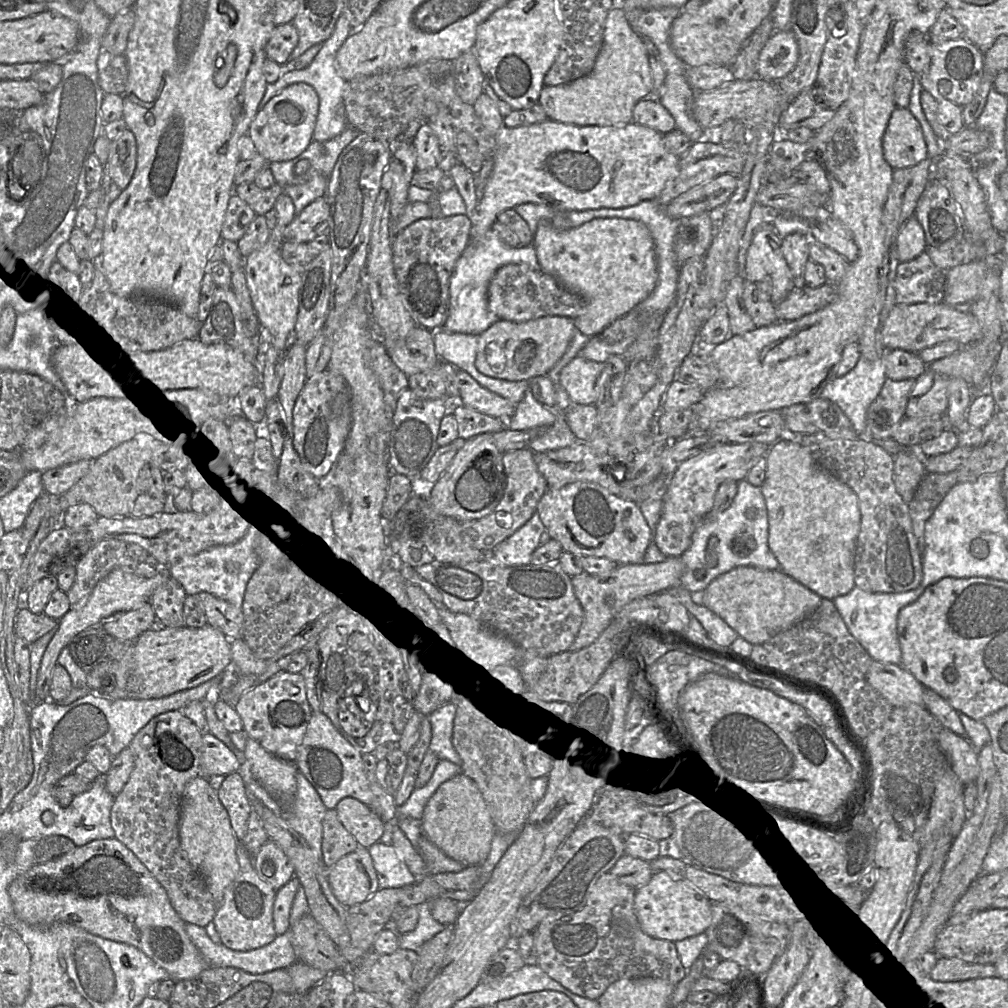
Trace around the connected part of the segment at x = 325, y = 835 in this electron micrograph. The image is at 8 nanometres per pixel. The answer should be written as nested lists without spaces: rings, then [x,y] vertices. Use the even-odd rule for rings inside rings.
[[[327,809],[322,820],[322,855],[327,869],[359,847],[356,839],[338,820],[335,809]]]

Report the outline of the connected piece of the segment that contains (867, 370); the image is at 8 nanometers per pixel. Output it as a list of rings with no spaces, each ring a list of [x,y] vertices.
[[[860,355],[854,368],[843,376],[834,377],[826,384],[820,397],[837,404],[851,421],[860,438],[866,436],[866,416],[870,404],[879,395],[886,380],[884,358],[870,361]]]

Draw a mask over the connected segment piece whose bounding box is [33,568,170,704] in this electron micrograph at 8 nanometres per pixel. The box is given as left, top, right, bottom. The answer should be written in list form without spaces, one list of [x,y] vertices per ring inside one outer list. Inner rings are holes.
[[[167,568],[161,569],[152,578],[144,578],[121,569],[115,569],[100,580],[94,587],[88,601],[79,609],[70,609],[57,624],[57,631],[51,639],[42,657],[33,691],[34,704],[49,699],[52,671],[57,664],[57,658],[63,648],[68,647],[70,641],[82,631],[101,625],[100,623],[116,613],[136,610],[147,602],[155,590],[170,578]]]

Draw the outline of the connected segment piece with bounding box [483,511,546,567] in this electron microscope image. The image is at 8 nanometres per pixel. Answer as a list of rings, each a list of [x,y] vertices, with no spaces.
[[[535,511],[516,532],[485,552],[483,560],[504,567],[527,565],[531,562],[532,553],[541,545],[541,536],[545,532],[545,526]]]

